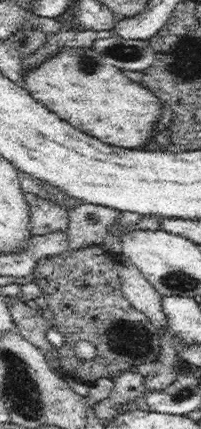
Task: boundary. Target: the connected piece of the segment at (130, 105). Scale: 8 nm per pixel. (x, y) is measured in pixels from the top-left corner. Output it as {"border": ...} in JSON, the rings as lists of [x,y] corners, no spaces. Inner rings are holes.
{"border":[[[64,48],[30,68],[23,75],[23,82],[36,101],[42,102],[78,131],[104,143],[140,149],[154,140],[163,111],[160,99],[140,83],[126,77],[123,70],[108,63],[93,48]]]}

